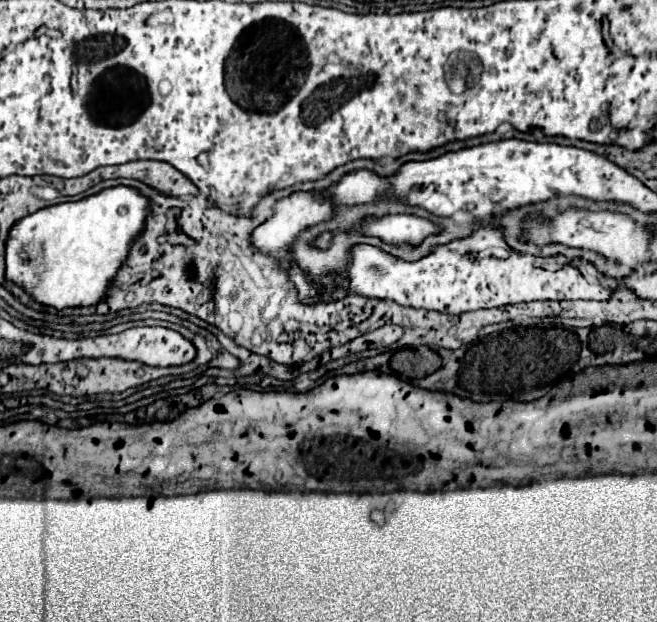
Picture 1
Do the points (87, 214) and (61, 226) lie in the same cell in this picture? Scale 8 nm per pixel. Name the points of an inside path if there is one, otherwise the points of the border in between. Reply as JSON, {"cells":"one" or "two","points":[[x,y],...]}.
{"cells":"one","points":[[76,225]]}

